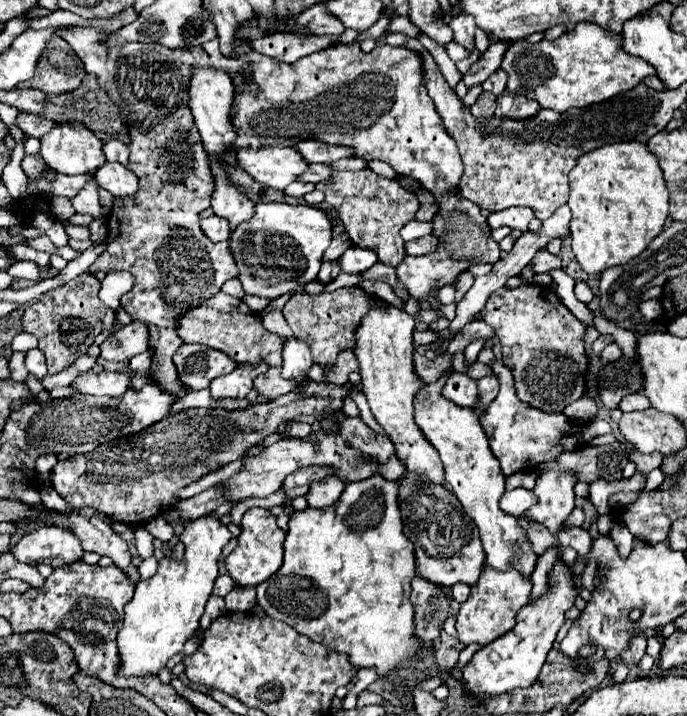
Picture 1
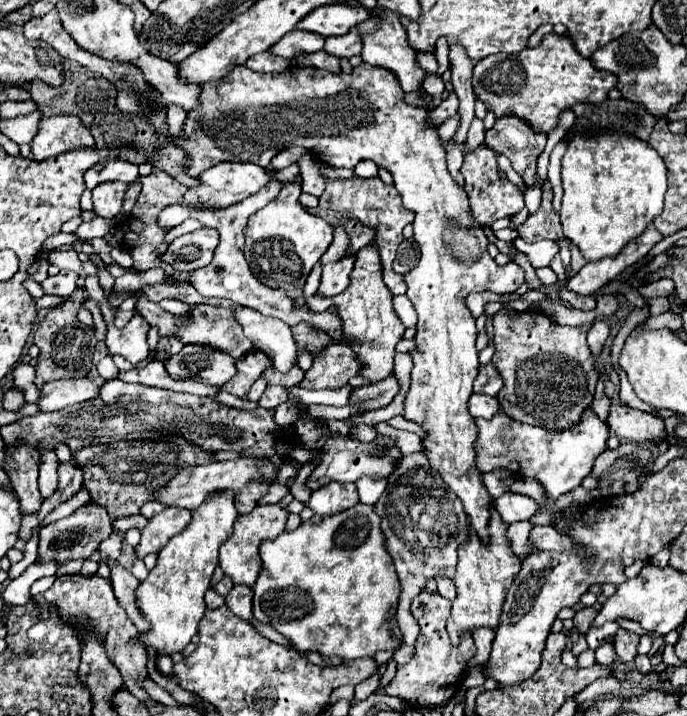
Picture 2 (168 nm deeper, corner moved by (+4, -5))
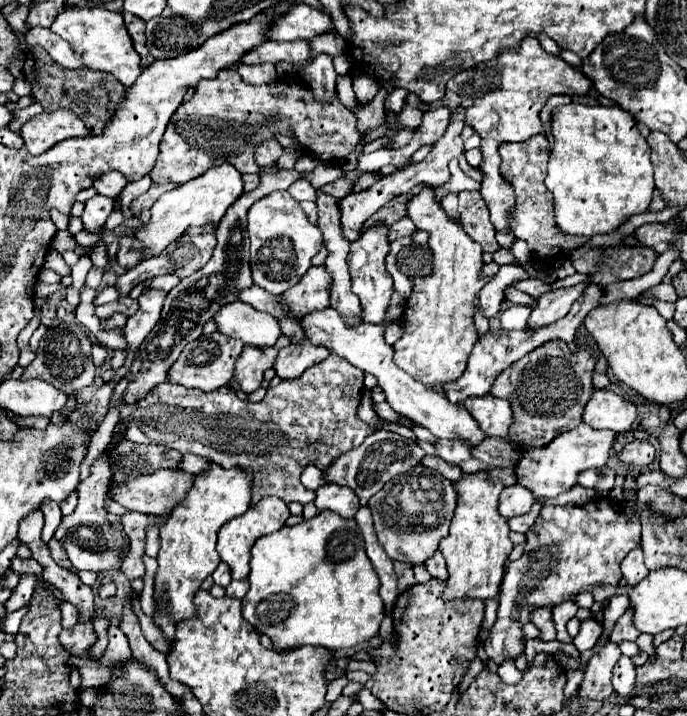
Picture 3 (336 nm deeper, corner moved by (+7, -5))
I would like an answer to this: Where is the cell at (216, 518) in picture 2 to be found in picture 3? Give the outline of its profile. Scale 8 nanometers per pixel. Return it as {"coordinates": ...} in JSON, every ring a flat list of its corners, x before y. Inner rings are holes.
{"coordinates":[[211,464,209,470,195,480,195,488,187,494,187,500,171,512,165,526,161,528,161,550,157,556,159,568,155,572,155,602,159,612,169,616,173,624,181,620,191,620,197,616,197,608,193,604,193,598,197,590,201,588,203,580,215,572,219,566,219,554,215,548,217,532,219,528,229,522,231,518,237,518,239,514,245,514,251,500,251,476,247,472,237,468,221,468,217,464],[161,598,167,598,167,602,161,602]]}

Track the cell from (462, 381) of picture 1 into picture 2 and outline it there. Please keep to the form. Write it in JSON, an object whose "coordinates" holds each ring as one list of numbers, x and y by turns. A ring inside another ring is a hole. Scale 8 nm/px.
{"coordinates":[[472,394,470,402,468,402,468,410,474,418,478,416,484,416,484,418,494,418,500,410,500,404,498,404,498,398,494,396,486,396,486,394]]}

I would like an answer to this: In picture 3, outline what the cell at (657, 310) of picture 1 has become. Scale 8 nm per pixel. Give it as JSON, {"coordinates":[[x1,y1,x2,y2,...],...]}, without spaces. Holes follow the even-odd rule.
{"coordinates":[[589,284,585,288,583,296,571,306,569,314,565,318,549,324,549,326,541,326,537,330,509,330,509,332,505,332,505,330,489,330,483,338,477,340,477,344,475,344,475,348,473,348,473,352,469,356,469,364,467,364,465,374,459,380,447,384,449,402,457,404,457,402,463,402,467,396,485,396,485,394,489,394,491,384,495,382,495,376,499,376,499,372,503,372,503,368,509,368,515,360,519,360,527,352,531,352,531,348,543,344,547,340,565,340,565,342,573,344,573,338,575,338,581,322,585,320,587,312,597,308,601,298,603,298,603,288,599,284]]}

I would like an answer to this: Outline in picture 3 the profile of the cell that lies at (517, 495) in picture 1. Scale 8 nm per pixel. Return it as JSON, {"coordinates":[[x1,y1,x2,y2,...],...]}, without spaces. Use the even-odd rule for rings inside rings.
{"coordinates":[[513,484,513,486,503,488,503,492,499,496,499,514,505,520,509,520,509,518,529,512,529,508,533,504,535,504,535,496,521,484]]}

